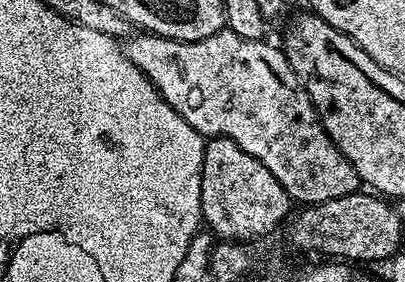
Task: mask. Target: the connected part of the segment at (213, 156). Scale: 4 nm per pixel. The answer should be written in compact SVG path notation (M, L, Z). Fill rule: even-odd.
M229 137L206 140L201 172L201 216L218 238L256 242L261 239L257 237L265 237L268 233L270 236L290 212L291 198L287 191L259 159L247 155L247 151L239 148Z

